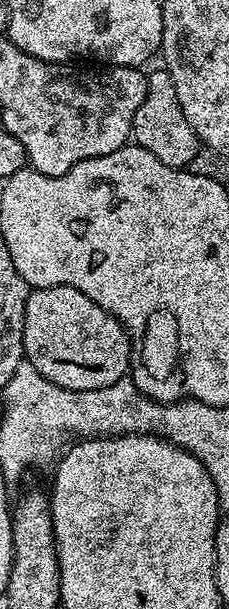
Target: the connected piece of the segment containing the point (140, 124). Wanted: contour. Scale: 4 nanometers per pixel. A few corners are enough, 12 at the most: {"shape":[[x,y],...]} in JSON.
{"shape":[[147,76],[131,140],[170,168],[201,152],[173,78]]}

